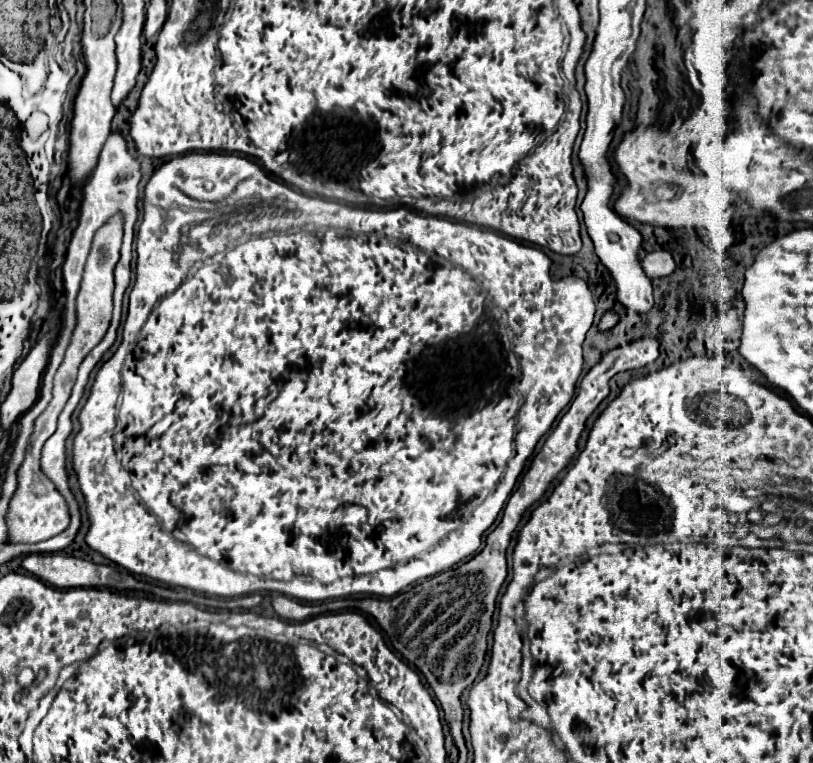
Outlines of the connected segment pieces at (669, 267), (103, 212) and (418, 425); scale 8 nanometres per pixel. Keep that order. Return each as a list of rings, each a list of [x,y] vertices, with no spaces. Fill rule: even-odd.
[[[656,250],[644,256],[642,260],[642,270],[648,278],[660,278],[660,276],[668,276],[674,270],[674,260],[670,256],[670,252],[666,250]]]
[[[114,130],[98,158],[98,166],[90,174],[88,182],[82,188],[82,202],[80,202],[80,216],[76,224],[104,224],[112,212],[124,212],[126,216],[126,236],[122,242],[122,256],[120,260],[132,260],[132,236],[134,224],[138,218],[138,182],[140,182],[140,162],[136,156],[130,154],[128,142],[120,130]]]
[[[228,152],[184,154],[184,156],[172,158],[170,162],[162,164],[146,184],[144,202],[142,202],[142,222],[140,222],[138,236],[136,236],[136,252],[138,252],[136,282],[130,290],[130,306],[128,306],[128,318],[124,324],[124,338],[122,338],[120,348],[112,354],[112,358],[108,362],[104,362],[102,368],[98,370],[96,380],[94,380],[92,390],[90,390],[90,396],[88,396],[84,408],[80,410],[80,416],[78,416],[80,432],[74,438],[74,468],[78,474],[80,488],[84,492],[86,510],[90,516],[90,532],[86,536],[86,542],[92,550],[104,554],[108,560],[120,564],[122,568],[126,568],[132,574],[142,574],[142,576],[148,576],[152,580],[162,580],[162,582],[168,582],[174,586],[190,588],[190,590],[205,594],[226,596],[226,598],[234,598],[234,596],[242,596],[242,594],[250,594],[250,592],[260,592],[260,590],[280,592],[286,596],[294,596],[294,598],[308,601],[346,597],[348,594],[376,594],[376,596],[392,597],[420,578],[428,578],[428,576],[434,576],[434,574],[440,574],[440,572],[452,568],[456,562],[464,560],[466,556],[470,556],[472,552],[476,552],[480,548],[482,534],[494,524],[500,510],[504,508],[510,492],[514,490],[516,478],[522,474],[526,460],[534,454],[538,440],[542,438],[542,434],[546,434],[552,428],[554,420],[558,418],[558,414],[564,410],[564,406],[570,402],[570,398],[574,394],[574,386],[580,378],[580,368],[582,368],[582,340],[584,340],[584,334],[588,332],[588,328],[592,326],[594,310],[596,310],[596,306],[592,302],[592,292],[588,290],[588,284],[576,276],[566,276],[566,278],[558,278],[558,280],[550,278],[550,258],[542,250],[538,250],[534,246],[524,246],[524,244],[510,240],[498,232],[482,230],[478,226],[468,226],[462,222],[452,222],[446,218],[418,216],[416,212],[412,212],[408,208],[364,210],[364,208],[354,208],[354,206],[346,206],[346,204],[316,198],[316,196],[304,196],[304,194],[292,190],[290,186],[274,180],[276,178],[260,168],[257,163],[241,156],[237,153]],[[476,280],[482,282],[482,286],[490,292],[494,302],[506,310],[508,324],[514,332],[512,350],[504,342],[502,312],[498,312],[498,308],[494,308],[490,304],[492,300],[490,300],[488,292]]]

